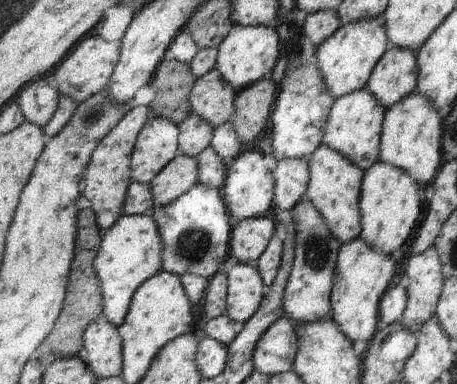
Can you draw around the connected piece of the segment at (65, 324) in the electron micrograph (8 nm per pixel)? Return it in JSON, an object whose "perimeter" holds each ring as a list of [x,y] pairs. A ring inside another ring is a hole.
{"perimeter":[[[91,206],[82,209],[78,214],[78,248],[72,264],[66,303],[56,327],[39,348],[39,360],[45,368],[58,360],[77,357],[84,347],[86,328],[91,323],[99,320],[104,314],[104,296],[102,295],[101,280],[95,264],[100,253],[102,240],[103,236],[101,236],[101,228],[98,225],[96,212]]]}

